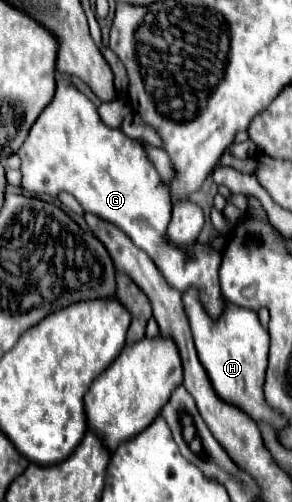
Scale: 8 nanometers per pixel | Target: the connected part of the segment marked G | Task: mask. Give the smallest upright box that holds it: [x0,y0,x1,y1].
[17,80,227,320]

